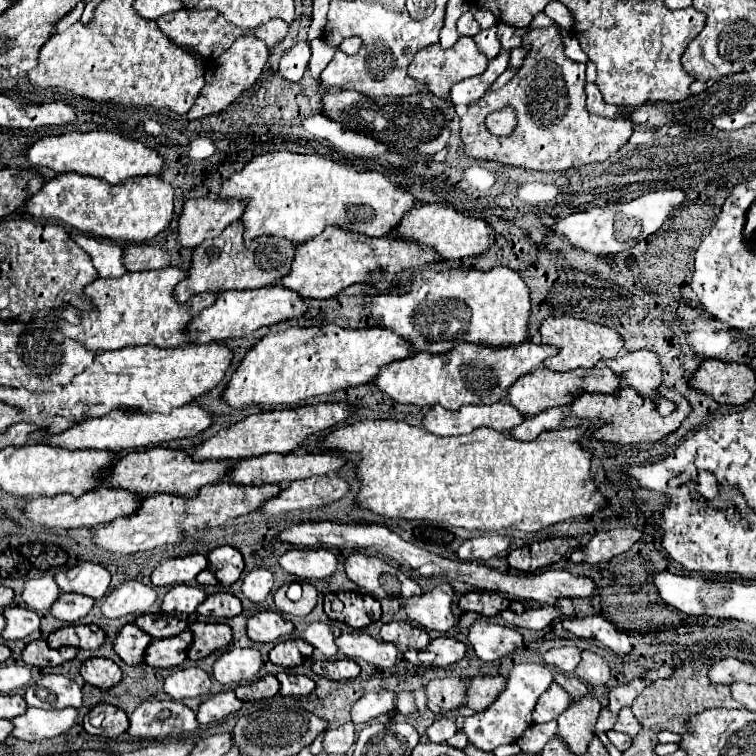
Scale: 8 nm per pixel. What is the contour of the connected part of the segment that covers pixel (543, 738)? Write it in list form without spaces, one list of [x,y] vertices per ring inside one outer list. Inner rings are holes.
[[[548,721],[544,725],[538,725],[538,723],[532,723],[524,733],[522,737],[518,739],[518,745],[524,753],[540,753],[544,749],[544,745],[556,735],[556,721]]]

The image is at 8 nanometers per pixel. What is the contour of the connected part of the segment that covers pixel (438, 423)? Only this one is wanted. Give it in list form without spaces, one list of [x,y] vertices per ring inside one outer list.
[[[498,401],[494,405],[466,405],[458,411],[442,409],[442,405],[432,407],[424,419],[422,427],[426,427],[428,433],[436,437],[450,437],[450,435],[462,435],[470,433],[476,427],[490,427],[496,431],[508,431],[510,427],[522,423],[522,417],[510,403]]]

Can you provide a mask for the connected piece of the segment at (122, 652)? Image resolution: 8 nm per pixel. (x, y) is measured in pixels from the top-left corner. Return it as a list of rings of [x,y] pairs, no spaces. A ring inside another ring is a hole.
[[[130,623],[120,629],[114,641],[114,651],[120,655],[120,659],[126,665],[138,665],[138,663],[144,663],[144,655],[150,643],[152,643],[152,637],[146,635],[134,623]]]

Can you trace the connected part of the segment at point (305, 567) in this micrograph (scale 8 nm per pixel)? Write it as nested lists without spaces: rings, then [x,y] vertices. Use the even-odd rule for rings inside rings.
[[[290,549],[280,557],[280,567],[300,579],[328,579],[338,565],[338,559],[328,549]]]

